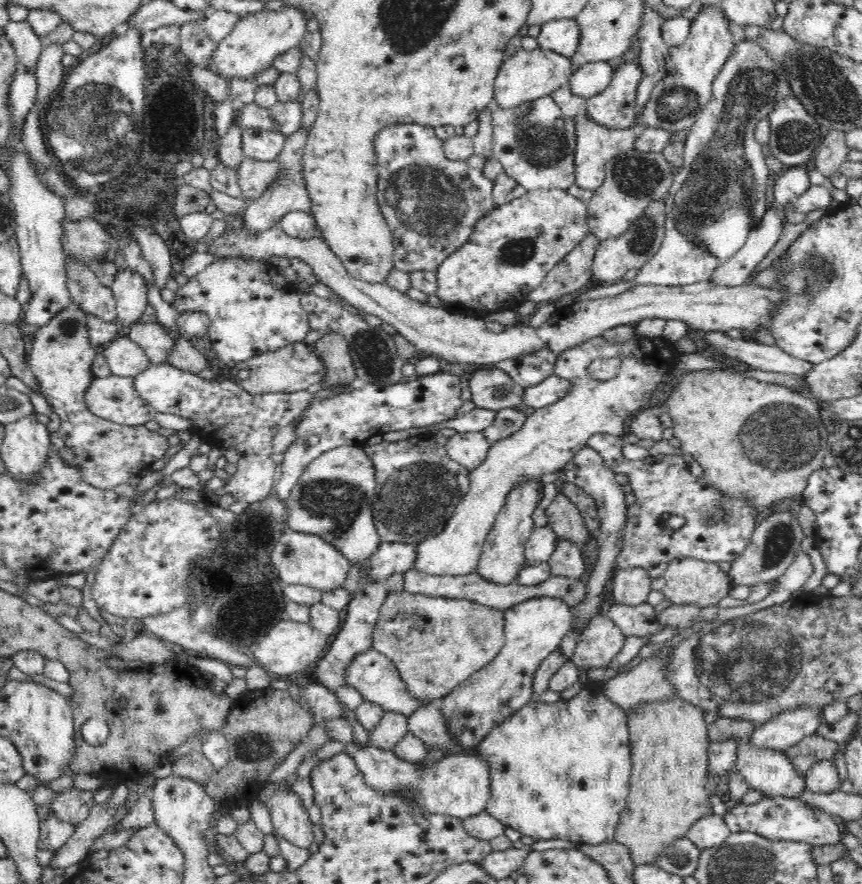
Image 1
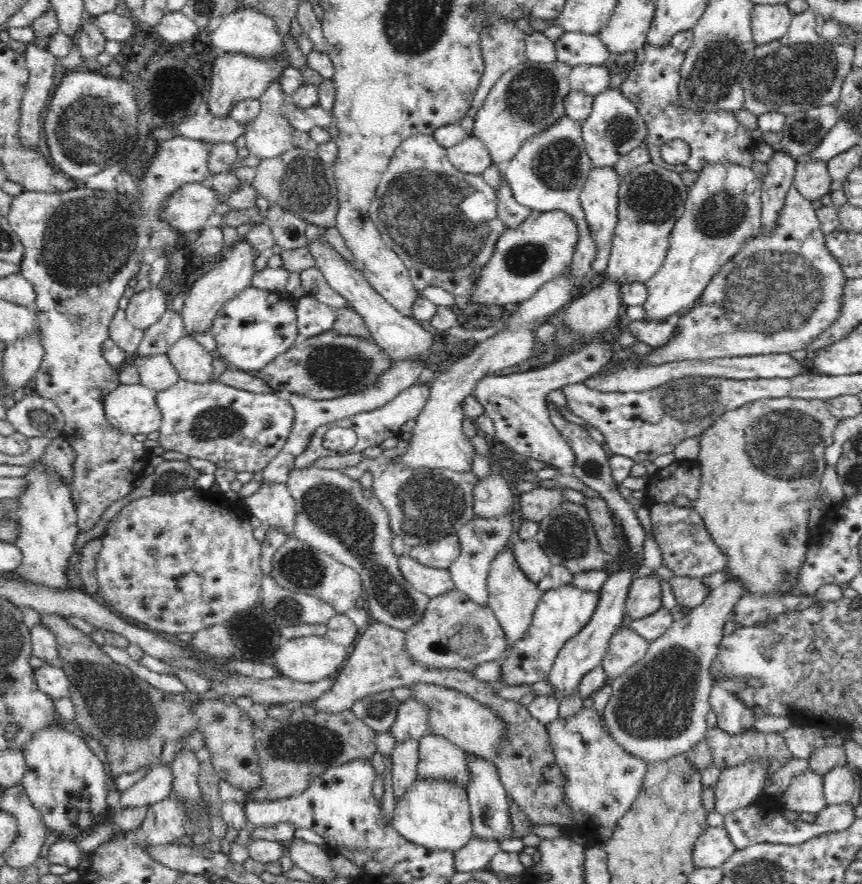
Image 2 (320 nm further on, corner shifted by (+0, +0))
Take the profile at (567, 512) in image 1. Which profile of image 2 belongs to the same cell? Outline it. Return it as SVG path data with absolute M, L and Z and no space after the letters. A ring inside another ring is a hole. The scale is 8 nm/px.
M538 487L532 492L520 493L518 500L518 513L521 520L540 522L544 517L556 510L562 502L566 501L563 497L563 489L560 487L546 488Z

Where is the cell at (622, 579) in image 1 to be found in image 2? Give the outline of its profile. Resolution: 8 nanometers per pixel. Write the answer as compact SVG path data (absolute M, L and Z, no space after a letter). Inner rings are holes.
M656 577L633 578L626 600L626 614L633 620L654 614L662 608L662 592Z

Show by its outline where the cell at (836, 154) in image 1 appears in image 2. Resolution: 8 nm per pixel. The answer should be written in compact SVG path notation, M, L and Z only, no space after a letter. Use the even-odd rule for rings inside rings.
M818 160L798 161L793 185L808 200L820 200L824 194L830 193L831 176L827 162Z

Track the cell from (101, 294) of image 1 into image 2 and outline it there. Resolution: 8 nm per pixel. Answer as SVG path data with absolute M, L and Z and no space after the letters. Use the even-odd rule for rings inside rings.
M118 308L114 319L111 320L109 336L126 353L128 363L130 363L133 358L138 356L137 351L142 343L144 331L134 327L128 321L126 311Z

